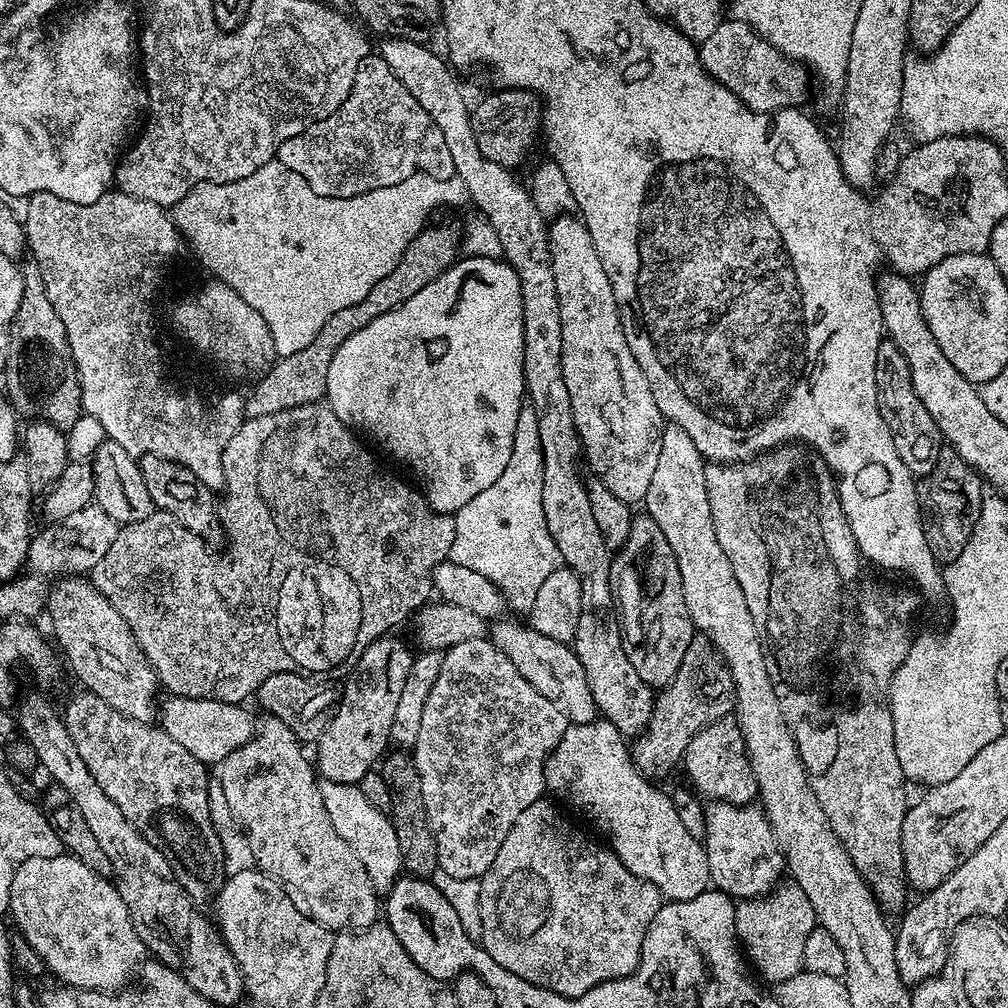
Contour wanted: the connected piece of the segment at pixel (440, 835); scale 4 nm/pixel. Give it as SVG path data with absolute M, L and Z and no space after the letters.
M491 639L461 642L444 652L442 670L438 670L438 678L434 678L430 698L426 698L426 706L422 709L422 727L418 730L418 742L411 753L412 761L418 766L418 782L422 782L422 802L426 806L426 818L430 822L430 830L434 834L434 842L438 850L439 871L450 874L454 878L470 878L471 880L483 876L490 862L494 862L498 854L498 846L502 846L506 834L510 834L510 826L514 826L518 814L522 814L526 806L530 806L535 800L545 795L544 763L548 761L548 756L554 750L554 746L558 746L569 723L562 714L562 710L558 710L558 706L550 702L550 698L542 698L542 694L538 694L538 690L534 690L534 686L530 686L530 682L522 678L522 674L518 674L514 662L510 662L510 658L502 654L502 650L495 648Z

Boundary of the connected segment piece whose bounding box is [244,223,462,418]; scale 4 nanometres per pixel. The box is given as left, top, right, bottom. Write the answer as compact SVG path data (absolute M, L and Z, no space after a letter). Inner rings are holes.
M436 224L426 226L406 246L406 254L398 258L398 266L362 298L354 306L346 306L346 310L338 310L331 318L326 318L326 326L318 330L318 338L305 346L303 350L297 350L295 354L281 356L273 363L272 367L255 381L252 393L247 393L244 402L244 414L247 418L262 418L264 414L278 414L278 410L290 410L294 406L306 406L307 404L319 404L326 396L326 374L330 370L330 362L334 354L338 354L338 346L358 334L374 318L382 318L382 314L390 314L402 302L414 298L422 286L430 286L434 278L438 278L448 268L451 268L458 259L458 253L462 248L462 232L459 227L452 224Z

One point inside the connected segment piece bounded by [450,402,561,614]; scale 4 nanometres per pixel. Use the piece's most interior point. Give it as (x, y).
(502, 533)

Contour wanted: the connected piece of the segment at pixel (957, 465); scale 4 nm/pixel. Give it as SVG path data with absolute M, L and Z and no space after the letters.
M944 446L936 454L936 465L930 474L916 485L916 497L920 503L920 521L926 534L926 542L937 565L947 566L966 550L972 528L980 513L982 481L953 448Z

